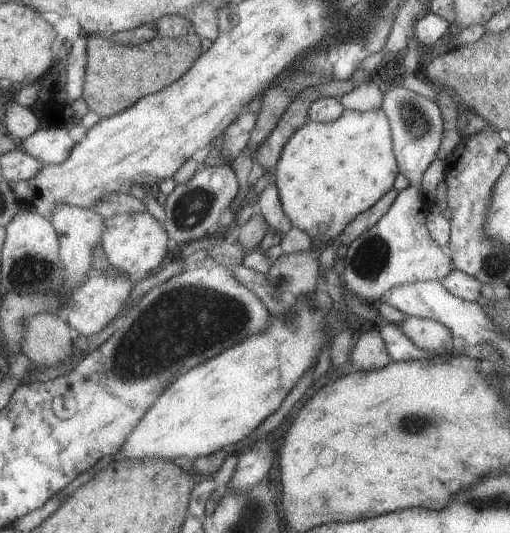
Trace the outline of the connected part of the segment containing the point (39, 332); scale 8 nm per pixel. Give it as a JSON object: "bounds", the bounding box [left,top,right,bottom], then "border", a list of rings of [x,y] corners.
{"bounds":[20,313,72,365],"border":[[[36,313],[24,319],[24,337],[20,341],[21,352],[28,357],[31,365],[58,365],[66,362],[72,355],[72,341],[69,335],[68,324],[57,315],[50,313]]]}

